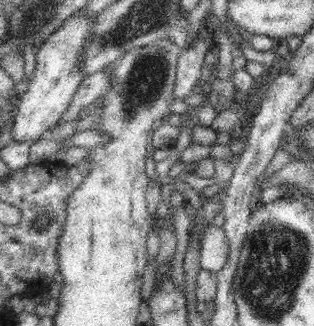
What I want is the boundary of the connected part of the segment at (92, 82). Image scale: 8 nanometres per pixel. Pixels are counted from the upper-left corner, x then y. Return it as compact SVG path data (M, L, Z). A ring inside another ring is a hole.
M109 69L87 75L79 85L78 91L75 91L75 95L73 95L73 99L69 103L69 109L67 109L67 113L63 113L63 117L58 121L59 124L77 119L81 109L95 103L97 99L101 99L107 93L107 89L111 87L111 83L113 82L111 82Z

